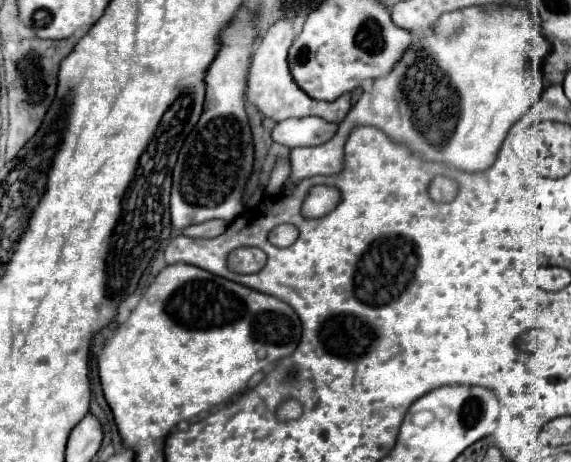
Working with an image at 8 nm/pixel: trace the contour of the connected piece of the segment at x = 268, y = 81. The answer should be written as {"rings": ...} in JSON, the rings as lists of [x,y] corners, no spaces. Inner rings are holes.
{"rings":[[[286,18],[278,20],[274,26],[270,26],[270,30],[266,32],[260,48],[252,56],[250,74],[248,74],[248,86],[246,86],[248,100],[264,116],[272,118],[274,122],[282,122],[282,120],[288,120],[288,118],[304,118],[304,116],[320,116],[320,118],[336,122],[336,124],[342,122],[344,116],[352,108],[348,94],[340,96],[334,102],[318,102],[318,100],[312,100],[310,96],[306,96],[306,92],[302,92],[302,88],[298,88],[294,84],[294,80],[290,76],[290,66],[286,64],[286,56],[288,56],[290,44],[294,42],[294,36],[296,36],[296,32],[294,32],[292,24]]]}

